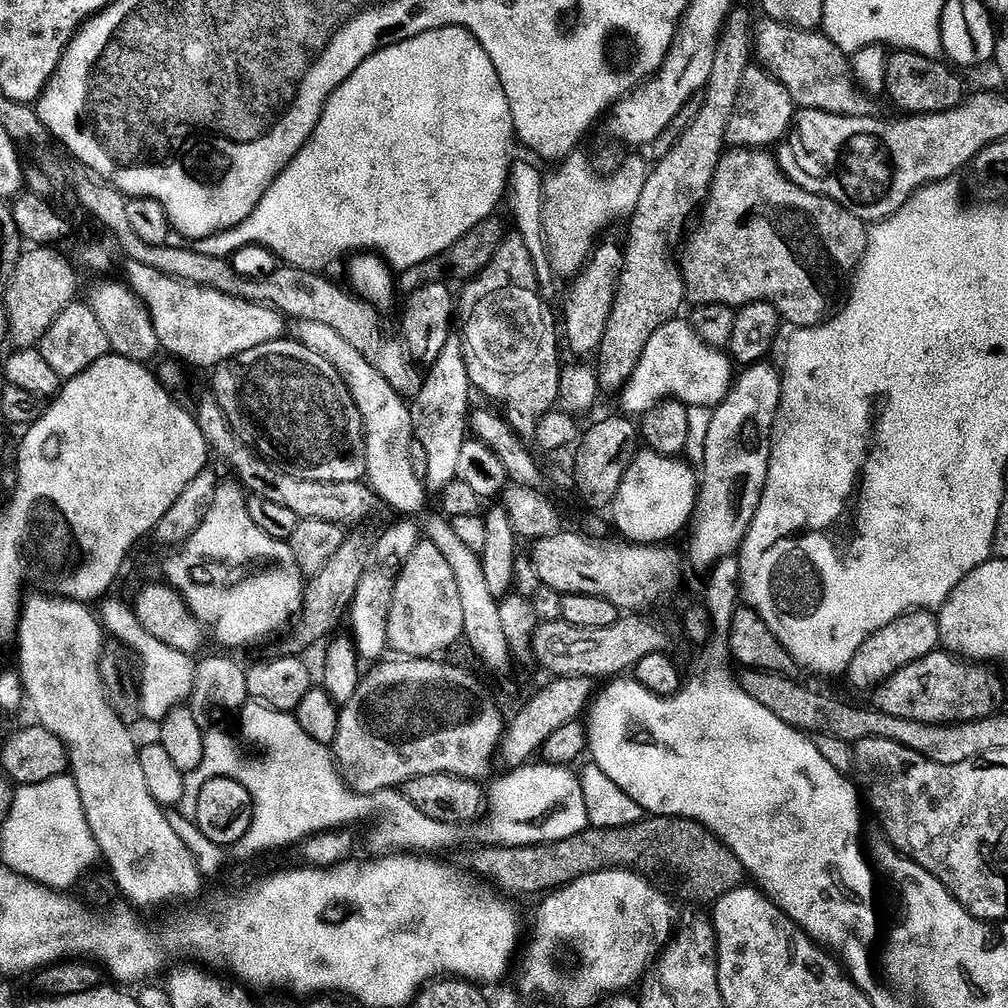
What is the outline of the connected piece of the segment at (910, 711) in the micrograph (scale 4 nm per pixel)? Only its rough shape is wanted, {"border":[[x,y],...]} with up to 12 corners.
{"border":[[948,650],[898,670],[881,712],[965,724],[999,709],[998,673]]}

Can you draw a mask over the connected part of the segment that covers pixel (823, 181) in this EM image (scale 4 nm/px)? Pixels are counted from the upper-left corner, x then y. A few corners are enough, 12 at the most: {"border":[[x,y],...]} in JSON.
{"border":[[878,130],[852,132],[812,192],[858,217],[900,196],[900,164]]}

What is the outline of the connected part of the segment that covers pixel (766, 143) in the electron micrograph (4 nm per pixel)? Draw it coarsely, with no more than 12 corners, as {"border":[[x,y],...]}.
{"border":[[750,67],[730,118],[733,149],[771,149],[797,111],[783,82]]}

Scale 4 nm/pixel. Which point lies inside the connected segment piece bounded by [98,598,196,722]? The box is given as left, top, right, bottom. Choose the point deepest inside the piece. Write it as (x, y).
(167, 675)

